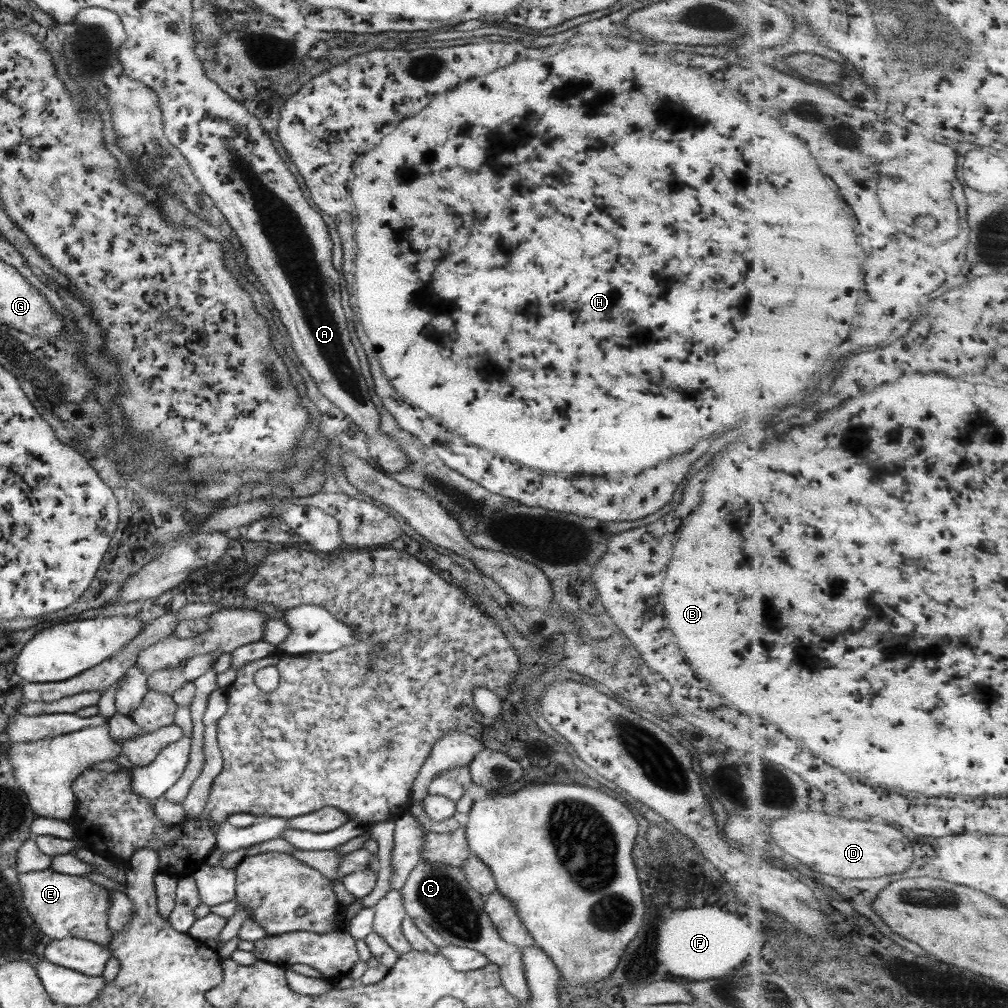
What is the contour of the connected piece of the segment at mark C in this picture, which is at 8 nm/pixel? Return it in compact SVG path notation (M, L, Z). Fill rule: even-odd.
M421 860L413 870L409 871L404 886L399 890L399 895L407 917L422 920L446 943L469 948L483 955L489 963L496 964L503 988L517 1000L520 1006L528 1002L530 992L524 975L522 950L501 940L489 917L483 911L483 897L467 886L460 867L430 864L426 860Z

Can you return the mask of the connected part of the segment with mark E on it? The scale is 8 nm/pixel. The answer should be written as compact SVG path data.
M51 869L18 874L23 904L35 926L52 940L65 937L89 940L98 945L110 943L112 933L107 926L110 895L105 888L79 876L69 876Z

